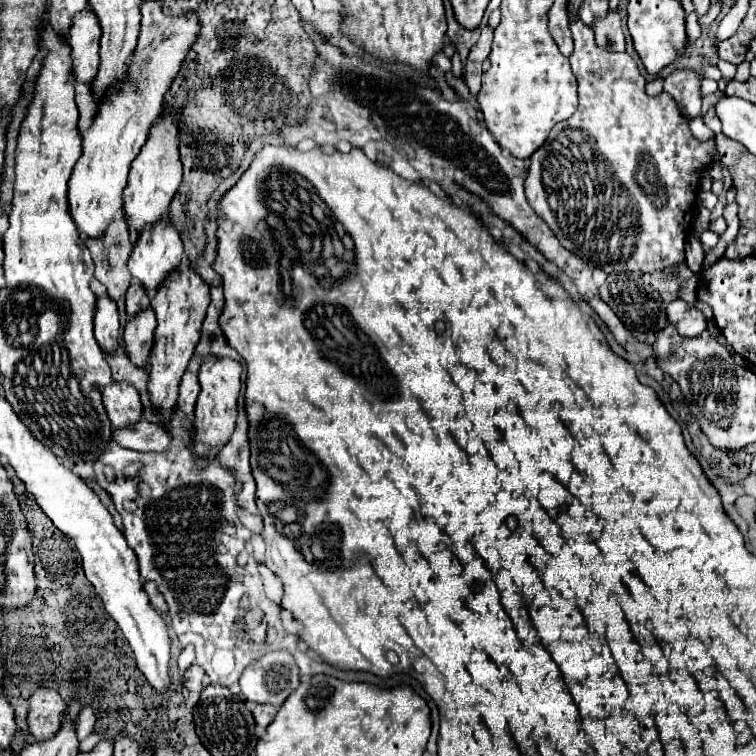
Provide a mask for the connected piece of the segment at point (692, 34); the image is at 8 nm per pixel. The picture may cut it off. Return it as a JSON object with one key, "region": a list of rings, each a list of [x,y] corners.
{"region":[[[695,12],[686,16],[686,32],[689,43],[694,43],[701,36],[701,27]]]}

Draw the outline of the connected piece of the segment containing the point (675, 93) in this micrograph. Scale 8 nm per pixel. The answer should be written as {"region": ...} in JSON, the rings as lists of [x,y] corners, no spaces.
{"region":[[[683,68],[671,72],[665,78],[665,92],[669,92],[677,100],[679,110],[685,112],[687,116],[695,118],[701,114],[701,104],[703,104],[701,76],[695,70]]]}

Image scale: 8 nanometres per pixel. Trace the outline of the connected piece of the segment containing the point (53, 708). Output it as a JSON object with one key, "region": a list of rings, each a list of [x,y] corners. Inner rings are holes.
{"region":[[[37,688],[29,700],[29,714],[27,714],[27,726],[35,740],[51,738],[61,726],[61,712],[65,710],[65,702],[57,690],[49,688]]]}

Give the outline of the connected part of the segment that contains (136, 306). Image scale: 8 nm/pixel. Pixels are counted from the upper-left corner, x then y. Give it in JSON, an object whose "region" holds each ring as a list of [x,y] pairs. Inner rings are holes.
{"region":[[[131,284],[127,290],[127,316],[133,316],[149,306],[149,294],[141,284]]]}

